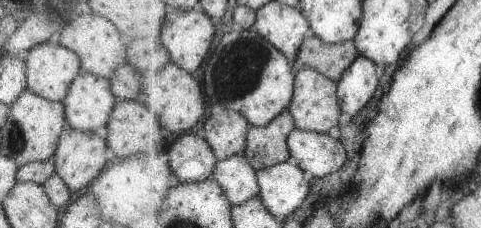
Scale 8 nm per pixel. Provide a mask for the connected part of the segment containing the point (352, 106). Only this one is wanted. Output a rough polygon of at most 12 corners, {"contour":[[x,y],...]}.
{"contour":[[359,56],[337,82],[343,112],[355,116],[380,87],[381,67]]}

